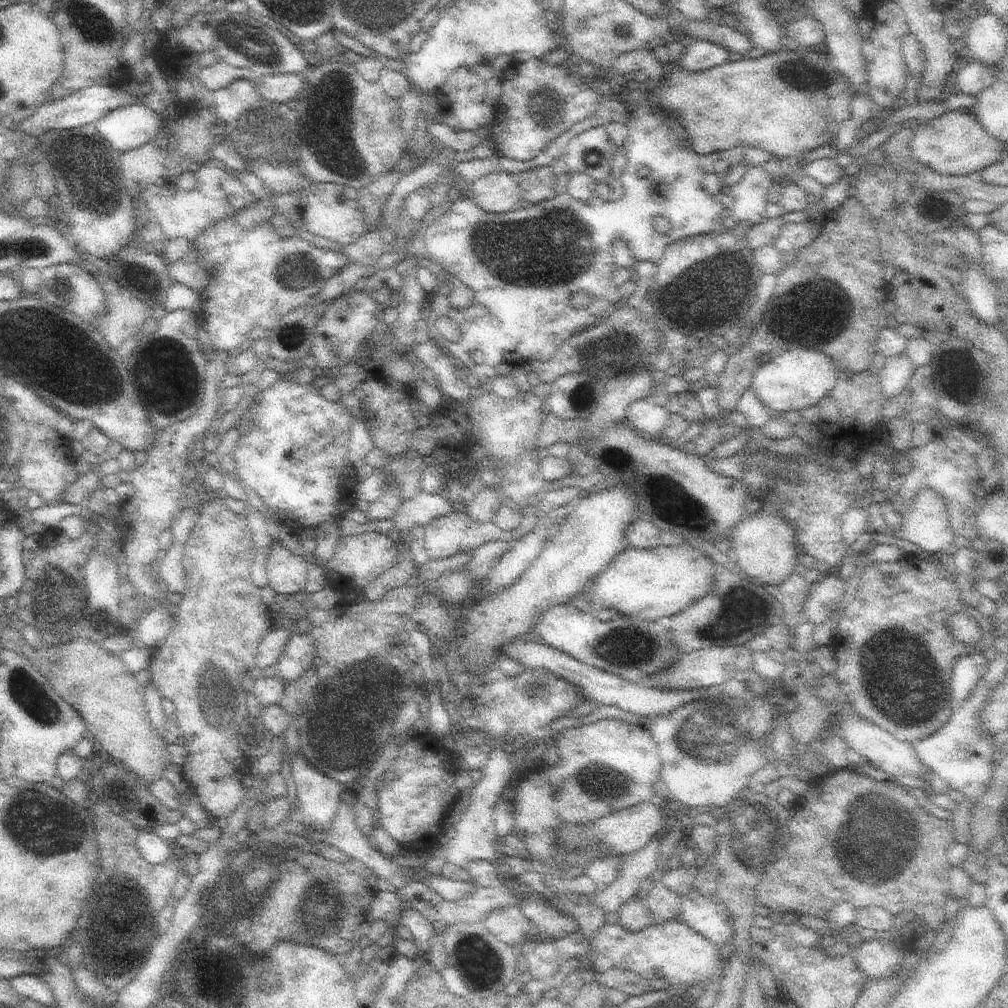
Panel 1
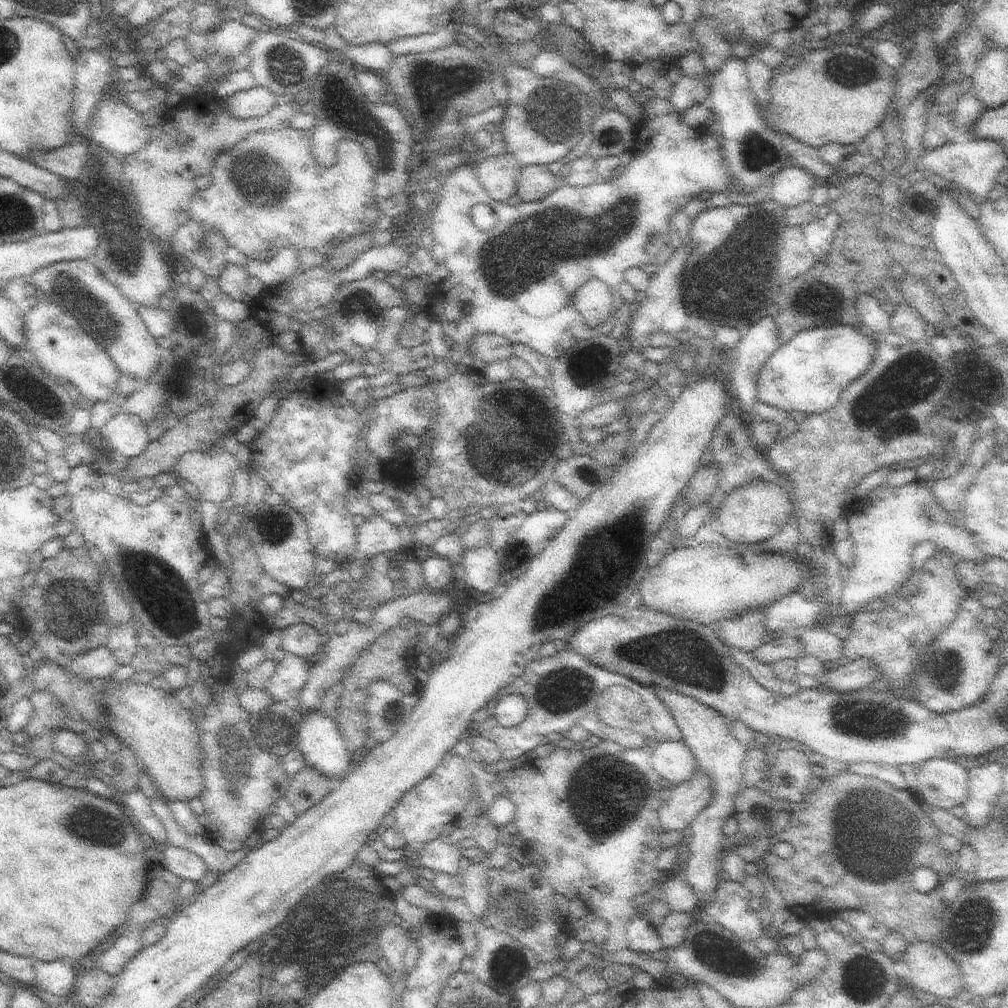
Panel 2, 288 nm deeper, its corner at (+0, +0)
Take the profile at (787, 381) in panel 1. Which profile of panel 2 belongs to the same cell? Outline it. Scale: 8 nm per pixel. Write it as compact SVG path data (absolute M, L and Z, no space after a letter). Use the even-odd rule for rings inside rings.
M815 326L801 330L783 344L761 368L757 380L757 400L783 410L795 418L823 414L831 410L843 390L871 366L875 342L863 326Z

